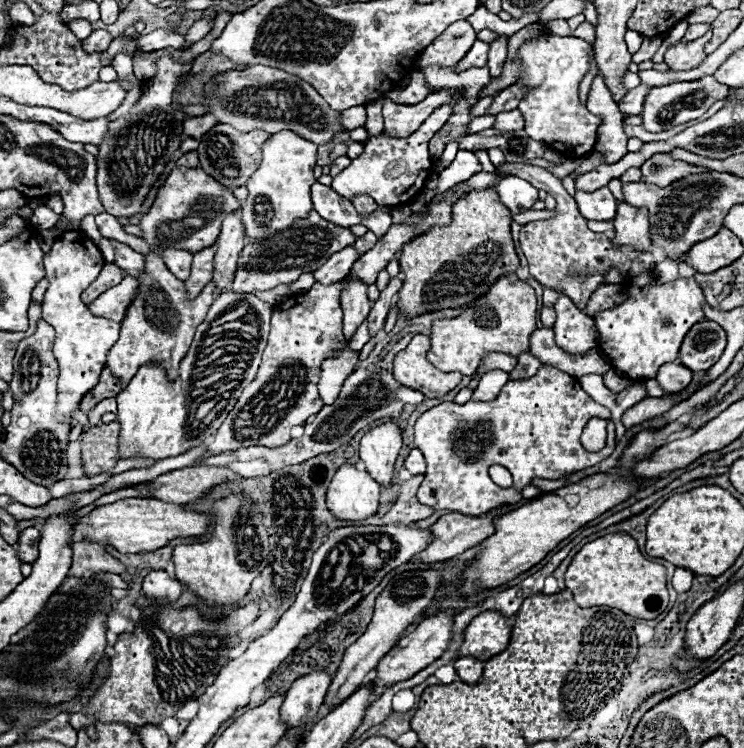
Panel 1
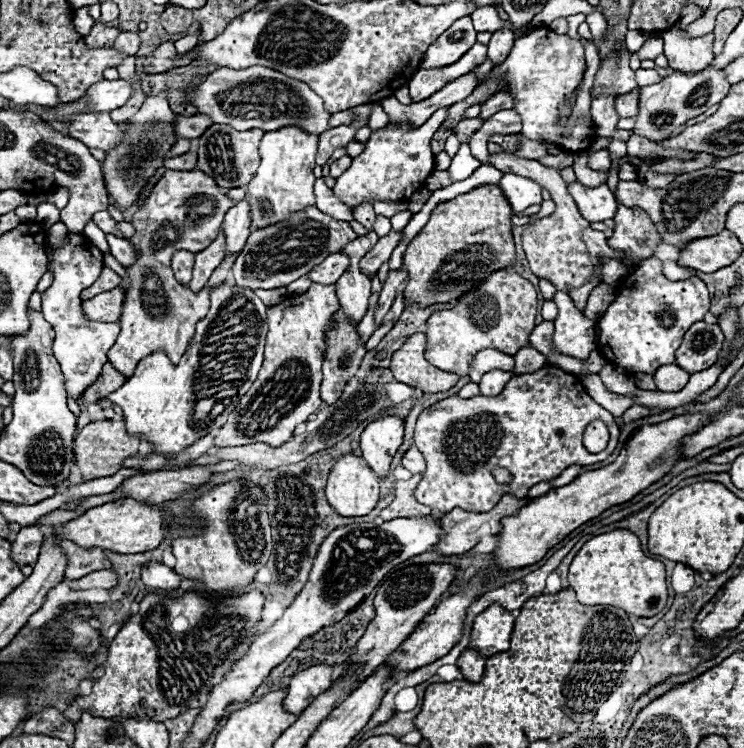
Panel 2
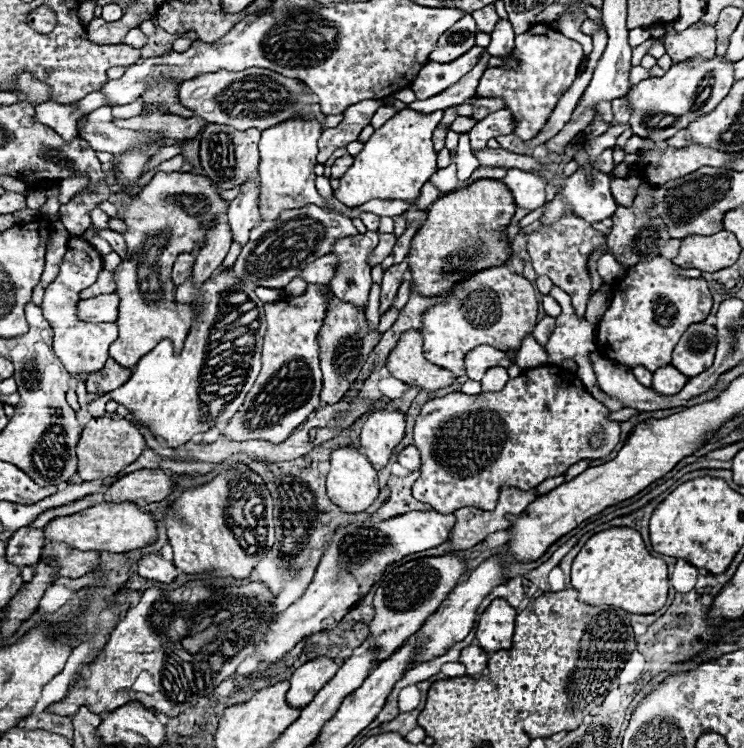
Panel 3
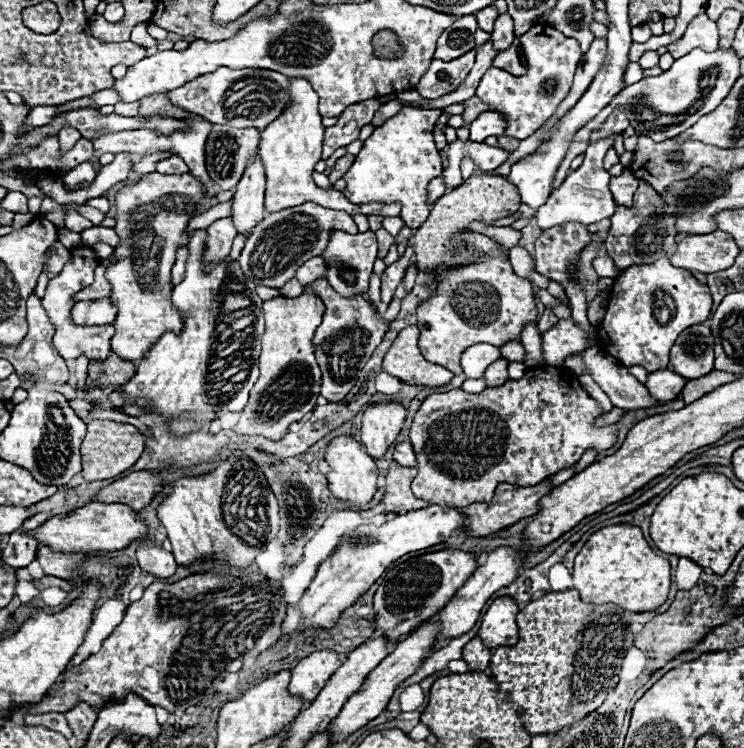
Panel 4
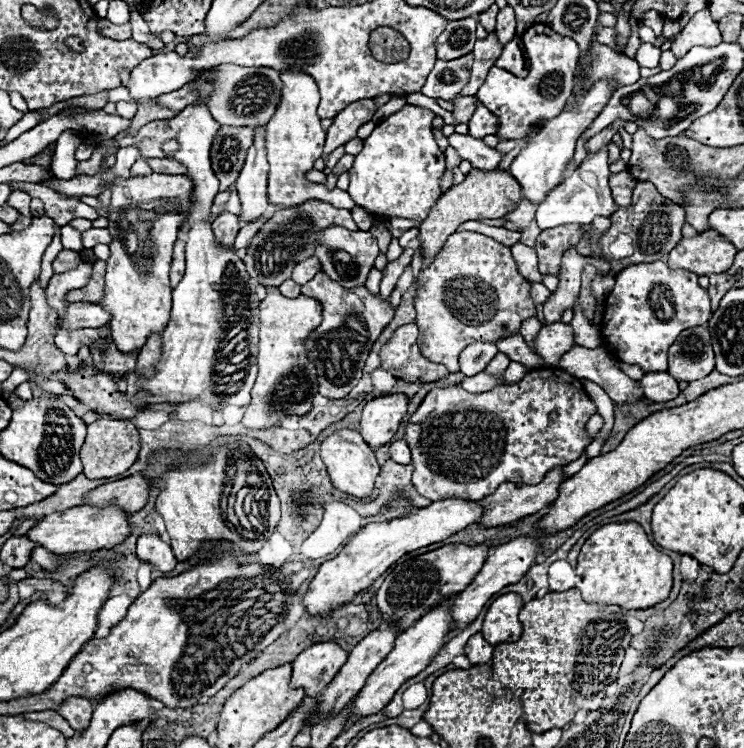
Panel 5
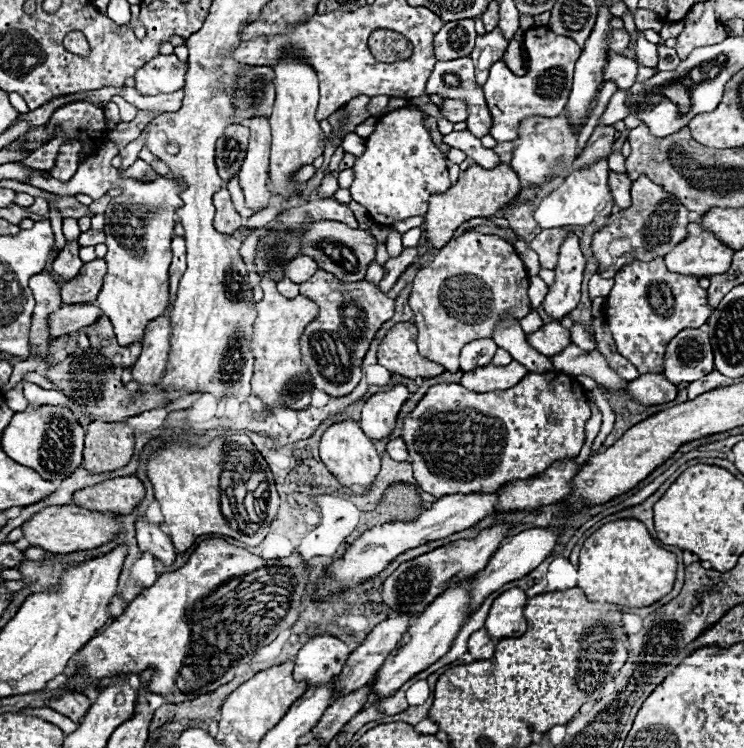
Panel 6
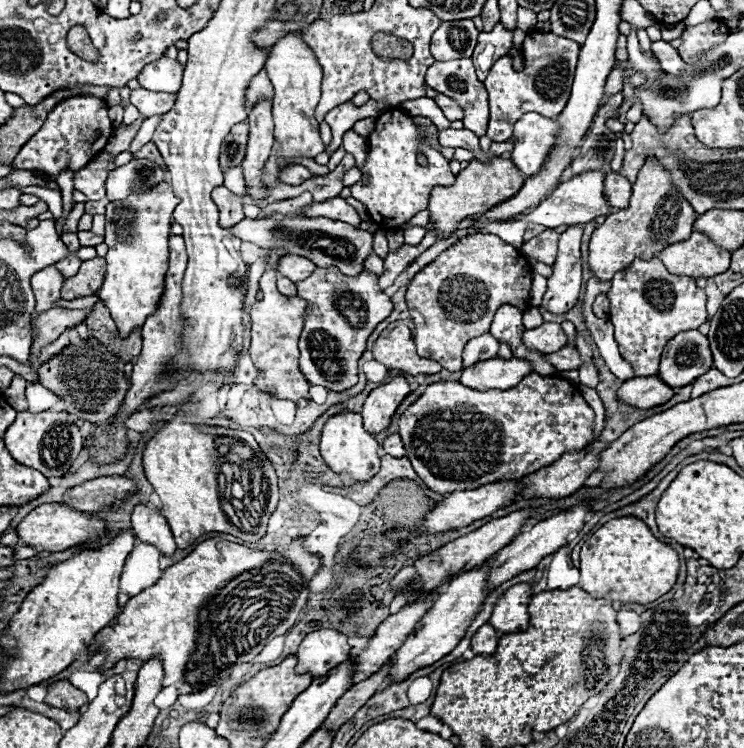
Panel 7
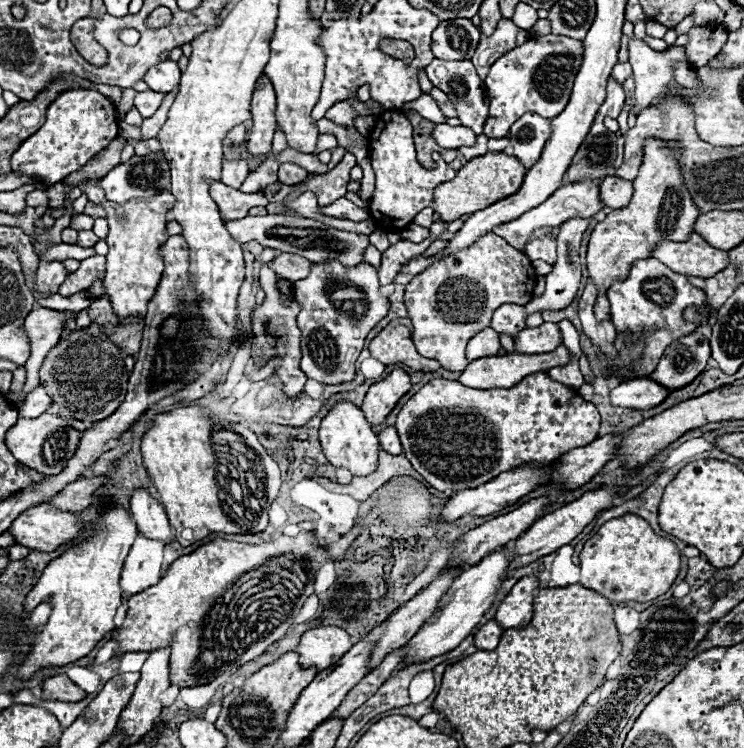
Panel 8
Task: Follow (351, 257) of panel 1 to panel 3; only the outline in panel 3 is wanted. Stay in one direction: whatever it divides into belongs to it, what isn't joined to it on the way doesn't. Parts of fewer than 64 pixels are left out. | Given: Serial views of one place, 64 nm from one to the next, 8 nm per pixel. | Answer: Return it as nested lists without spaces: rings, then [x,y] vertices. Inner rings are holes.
[[[326,254],[316,262],[308,264],[306,270],[300,274],[308,284],[330,284],[330,276],[334,276],[334,268],[338,268],[338,256]]]

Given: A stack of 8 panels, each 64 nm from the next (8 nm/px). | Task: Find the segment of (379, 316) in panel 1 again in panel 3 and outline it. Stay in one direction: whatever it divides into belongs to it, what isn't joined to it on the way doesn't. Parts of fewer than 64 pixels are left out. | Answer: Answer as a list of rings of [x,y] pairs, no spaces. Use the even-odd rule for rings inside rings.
[[[404,260],[402,264],[392,266],[392,268],[388,268],[384,272],[384,278],[382,278],[382,294],[380,294],[380,316],[390,310],[392,302],[394,302],[394,296],[396,296],[396,290],[402,284],[402,278],[404,278],[404,272],[406,270],[408,270],[408,262]]]

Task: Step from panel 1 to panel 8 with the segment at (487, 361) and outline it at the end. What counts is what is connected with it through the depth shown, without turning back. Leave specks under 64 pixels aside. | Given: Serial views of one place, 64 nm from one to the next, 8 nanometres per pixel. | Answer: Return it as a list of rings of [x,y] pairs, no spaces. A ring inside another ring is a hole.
[[[492,328],[478,332],[466,346],[468,360],[478,360],[478,356],[492,356],[494,352],[500,352],[500,338]]]

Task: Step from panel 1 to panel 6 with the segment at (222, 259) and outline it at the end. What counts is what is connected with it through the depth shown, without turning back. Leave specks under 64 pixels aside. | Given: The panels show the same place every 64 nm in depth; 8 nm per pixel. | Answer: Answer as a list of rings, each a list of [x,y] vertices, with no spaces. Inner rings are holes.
[[[266,118],[248,122],[250,146],[246,160],[238,172],[238,182],[244,192],[244,202],[252,212],[260,212],[270,204],[268,190],[268,158],[270,158],[270,124]]]

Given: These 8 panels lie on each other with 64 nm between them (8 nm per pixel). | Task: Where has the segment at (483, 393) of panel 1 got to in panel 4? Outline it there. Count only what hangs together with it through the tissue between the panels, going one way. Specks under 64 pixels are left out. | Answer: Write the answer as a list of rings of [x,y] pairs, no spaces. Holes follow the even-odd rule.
[[[500,358],[500,360],[496,360],[494,364],[490,364],[490,366],[486,368],[484,376],[486,376],[486,386],[488,386],[488,388],[490,388],[490,386],[496,388],[498,384],[504,384],[504,382],[508,380],[506,366],[508,366],[508,360],[506,360],[506,358]]]

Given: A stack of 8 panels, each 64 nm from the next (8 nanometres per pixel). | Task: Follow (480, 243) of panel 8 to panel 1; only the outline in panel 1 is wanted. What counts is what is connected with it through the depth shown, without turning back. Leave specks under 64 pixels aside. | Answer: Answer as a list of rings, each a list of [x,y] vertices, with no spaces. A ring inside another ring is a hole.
[[[500,276],[488,294],[464,308],[464,314],[450,320],[438,320],[432,326],[432,350],[428,360],[442,372],[462,372],[472,376],[482,358],[492,352],[522,354],[530,350],[530,336],[536,330],[536,294],[520,280],[512,282],[512,276]]]

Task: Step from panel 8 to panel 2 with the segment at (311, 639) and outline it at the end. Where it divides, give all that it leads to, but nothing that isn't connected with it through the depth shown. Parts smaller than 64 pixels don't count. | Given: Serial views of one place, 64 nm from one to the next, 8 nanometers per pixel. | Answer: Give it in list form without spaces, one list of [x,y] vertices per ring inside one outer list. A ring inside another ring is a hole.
[[[318,664],[312,666],[308,670],[298,672],[290,686],[288,686],[288,696],[284,698],[284,708],[286,712],[300,716],[300,712],[304,712],[314,698],[318,698],[326,688],[330,688],[332,684],[332,668],[326,664]]]

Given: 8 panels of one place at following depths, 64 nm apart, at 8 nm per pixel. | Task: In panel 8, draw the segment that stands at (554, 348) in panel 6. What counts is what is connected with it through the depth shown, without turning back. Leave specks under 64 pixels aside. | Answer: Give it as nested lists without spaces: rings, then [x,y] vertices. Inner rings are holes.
[[[544,322],[538,328],[524,328],[518,338],[514,350],[520,354],[544,354],[554,352],[562,344],[562,334],[558,324]]]

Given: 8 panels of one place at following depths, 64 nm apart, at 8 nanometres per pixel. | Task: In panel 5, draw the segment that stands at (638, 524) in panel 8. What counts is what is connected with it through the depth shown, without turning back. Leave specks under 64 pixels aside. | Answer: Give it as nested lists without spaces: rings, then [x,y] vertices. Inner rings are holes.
[[[606,524],[584,542],[578,554],[576,588],[586,602],[618,604],[624,610],[646,610],[668,598],[672,588],[672,558],[652,546],[640,524]]]

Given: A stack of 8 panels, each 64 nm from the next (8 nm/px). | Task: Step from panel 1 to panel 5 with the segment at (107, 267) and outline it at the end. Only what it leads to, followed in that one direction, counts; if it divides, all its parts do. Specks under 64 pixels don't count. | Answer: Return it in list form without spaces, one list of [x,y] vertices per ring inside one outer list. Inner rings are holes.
[[[96,260],[90,282],[84,288],[68,292],[68,302],[100,302],[104,296],[104,270],[106,262]]]

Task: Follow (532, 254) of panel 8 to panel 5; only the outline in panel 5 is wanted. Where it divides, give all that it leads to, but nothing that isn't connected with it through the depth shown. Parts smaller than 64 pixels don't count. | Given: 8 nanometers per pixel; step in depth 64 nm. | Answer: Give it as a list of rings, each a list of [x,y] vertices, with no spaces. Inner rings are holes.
[[[566,224],[562,228],[544,230],[536,240],[536,254],[538,254],[538,270],[542,274],[558,276],[560,260],[566,250],[578,246],[584,238],[584,232],[578,224]]]

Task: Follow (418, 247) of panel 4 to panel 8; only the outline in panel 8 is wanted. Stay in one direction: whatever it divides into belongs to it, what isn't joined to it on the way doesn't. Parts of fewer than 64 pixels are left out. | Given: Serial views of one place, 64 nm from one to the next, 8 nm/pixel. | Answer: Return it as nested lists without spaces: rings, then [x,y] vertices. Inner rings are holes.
[[[488,152],[484,156],[472,158],[464,168],[458,170],[456,178],[440,184],[434,190],[434,200],[432,200],[432,210],[438,214],[438,218],[446,224],[458,220],[464,214],[472,214],[478,212],[506,196],[512,196],[514,192],[518,192],[518,188],[522,186],[524,180],[524,166],[514,158],[514,156],[506,156],[504,152]]]

